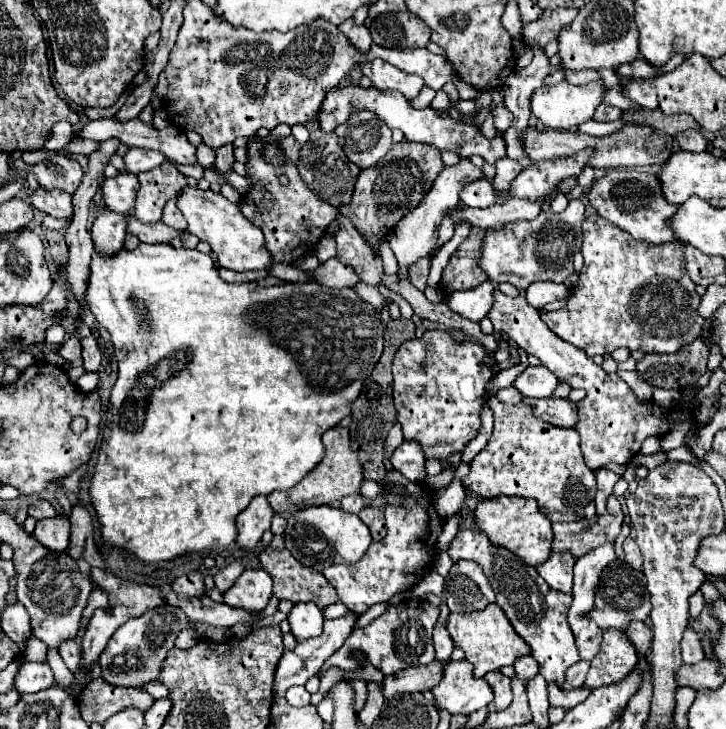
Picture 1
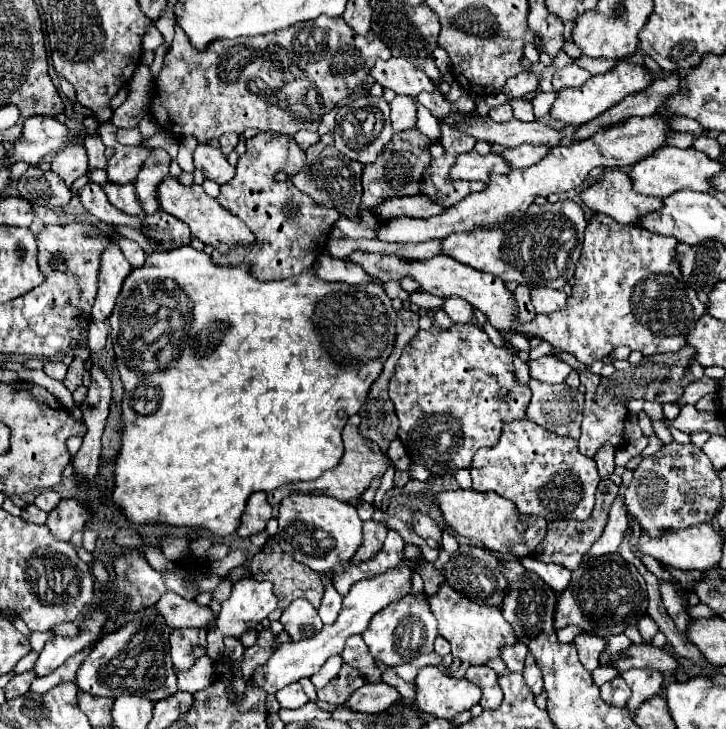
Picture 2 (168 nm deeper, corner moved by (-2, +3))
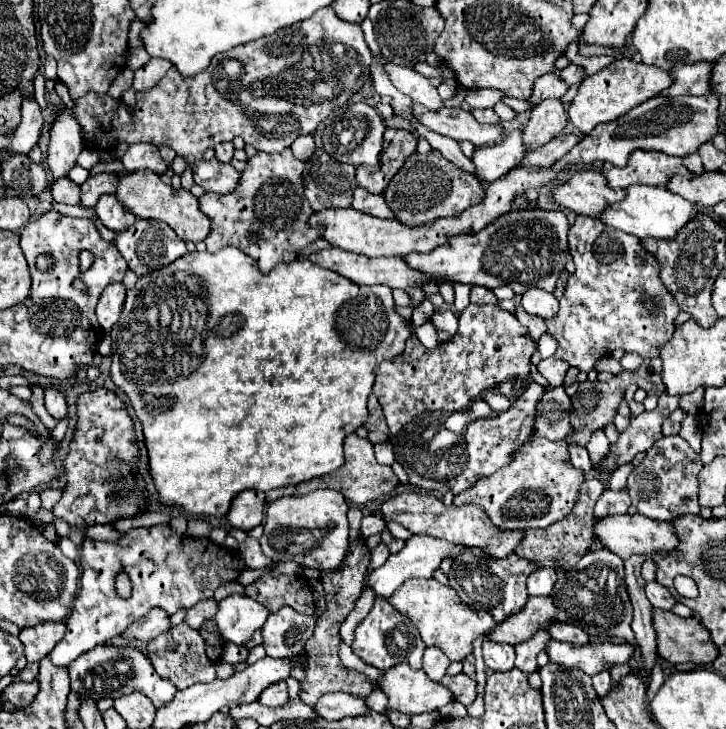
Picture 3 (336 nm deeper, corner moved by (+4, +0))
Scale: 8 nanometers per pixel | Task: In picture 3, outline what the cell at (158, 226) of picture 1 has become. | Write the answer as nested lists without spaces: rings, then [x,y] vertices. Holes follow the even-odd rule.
[[[58,178],[50,184],[50,194],[62,204],[80,204],[80,188],[70,178]]]

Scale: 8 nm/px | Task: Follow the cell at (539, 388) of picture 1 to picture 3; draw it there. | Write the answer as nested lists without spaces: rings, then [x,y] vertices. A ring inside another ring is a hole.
[[[548,358],[548,360],[542,360],[538,364],[538,372],[548,380],[550,386],[562,386],[564,382],[564,376],[566,376],[566,370],[570,366],[564,362],[564,360],[558,360],[558,358]]]

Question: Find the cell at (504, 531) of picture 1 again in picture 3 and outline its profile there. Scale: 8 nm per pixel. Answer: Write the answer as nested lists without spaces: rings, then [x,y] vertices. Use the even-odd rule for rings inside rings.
[[[404,492],[404,494],[398,494],[390,500],[386,500],[382,504],[382,516],[388,522],[390,520],[398,522],[412,534],[428,534],[428,536],[442,538],[442,540],[448,540],[454,544],[478,546],[496,558],[506,558],[508,554],[512,554],[524,534],[522,530],[504,532],[504,530],[496,528],[490,522],[490,518],[486,516],[486,512],[482,512],[482,508],[478,508],[478,506],[460,506],[460,508],[444,506],[440,498],[434,498],[428,494],[418,494],[418,492]]]

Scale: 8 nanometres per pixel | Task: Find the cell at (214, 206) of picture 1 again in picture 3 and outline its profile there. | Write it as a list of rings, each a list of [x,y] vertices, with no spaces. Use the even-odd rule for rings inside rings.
[[[126,172],[126,174],[122,174],[122,178],[118,180],[116,198],[136,218],[166,222],[184,242],[190,240],[190,242],[198,244],[210,232],[210,220],[206,220],[206,216],[200,212],[198,198],[194,198],[184,188],[172,190],[172,186],[162,182],[162,178],[158,174],[154,174],[154,172],[132,172],[132,174]]]

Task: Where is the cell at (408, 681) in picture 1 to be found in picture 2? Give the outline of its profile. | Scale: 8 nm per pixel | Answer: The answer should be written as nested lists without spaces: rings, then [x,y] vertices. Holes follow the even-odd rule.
[[[380,681],[380,683],[366,683],[364,687],[360,687],[348,699],[346,705],[352,707],[354,711],[362,711],[362,713],[380,713],[380,711],[388,709],[388,705],[398,699],[400,699],[398,689]]]

